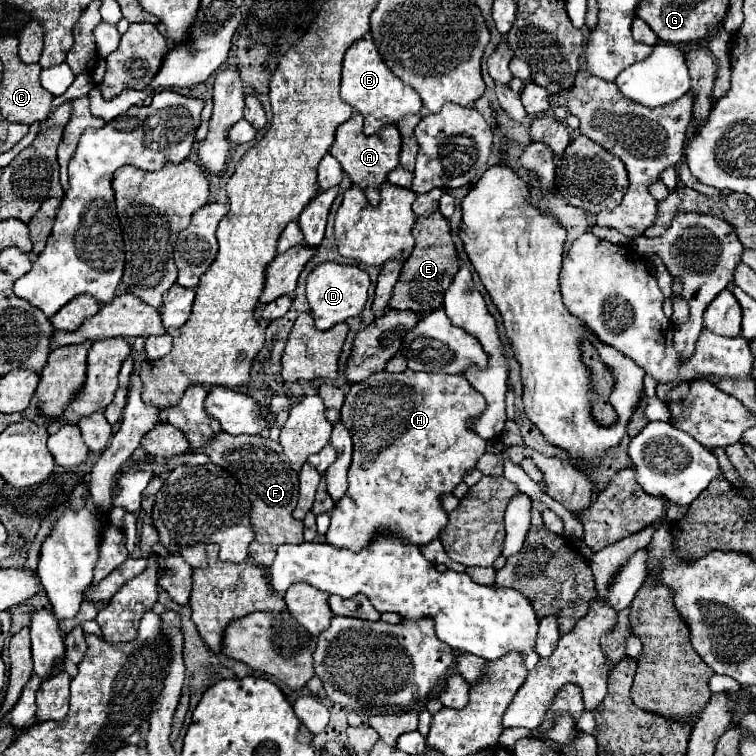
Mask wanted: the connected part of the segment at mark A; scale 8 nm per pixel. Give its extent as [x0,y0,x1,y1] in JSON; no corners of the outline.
[330,114,400,195]

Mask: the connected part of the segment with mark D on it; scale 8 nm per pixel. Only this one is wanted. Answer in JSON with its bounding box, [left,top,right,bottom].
[306,262,370,330]

